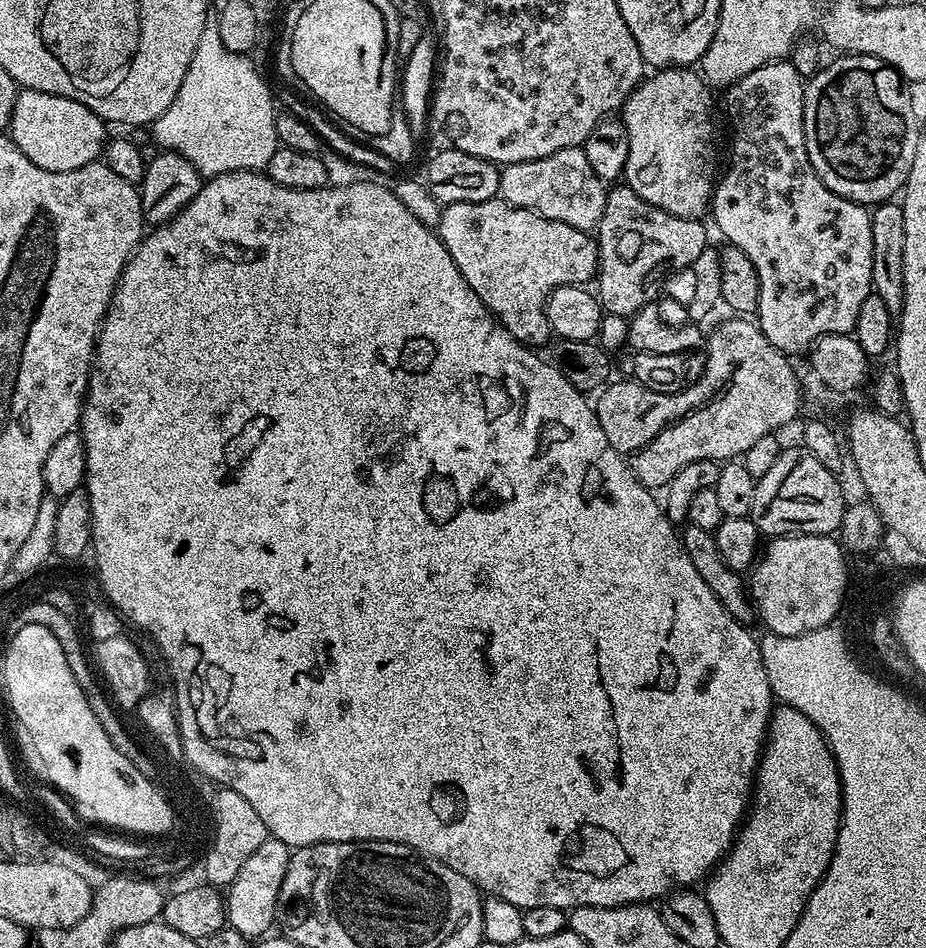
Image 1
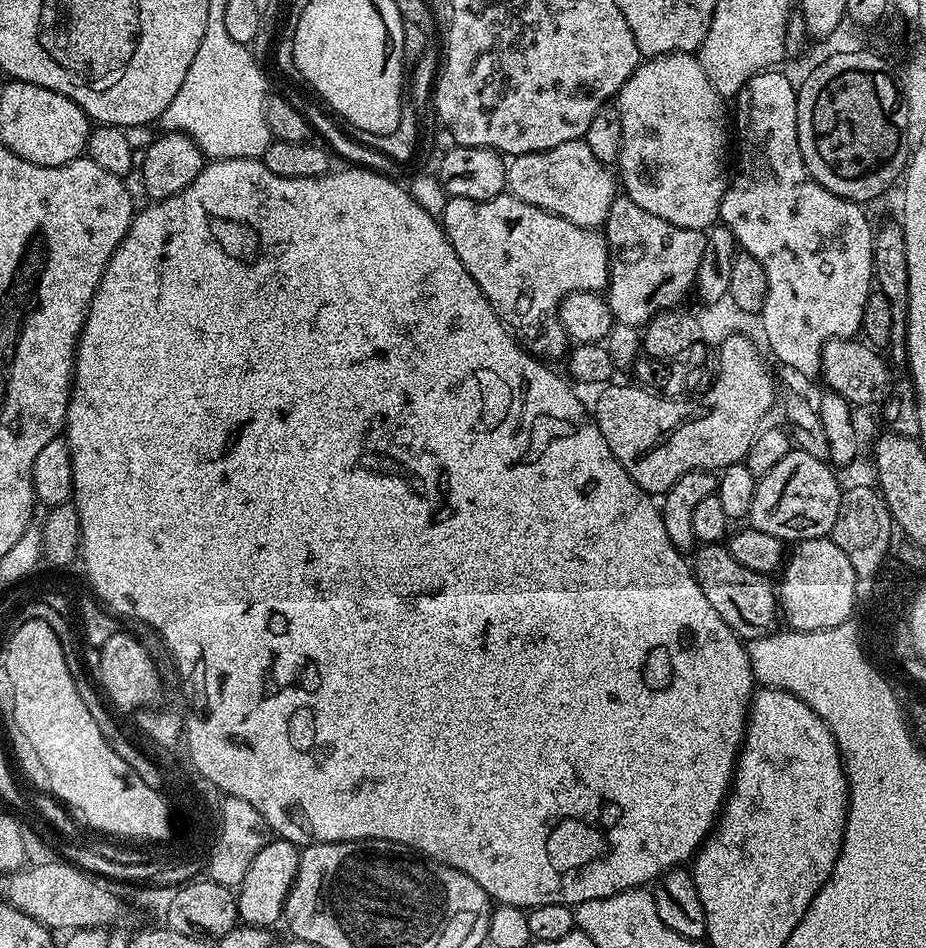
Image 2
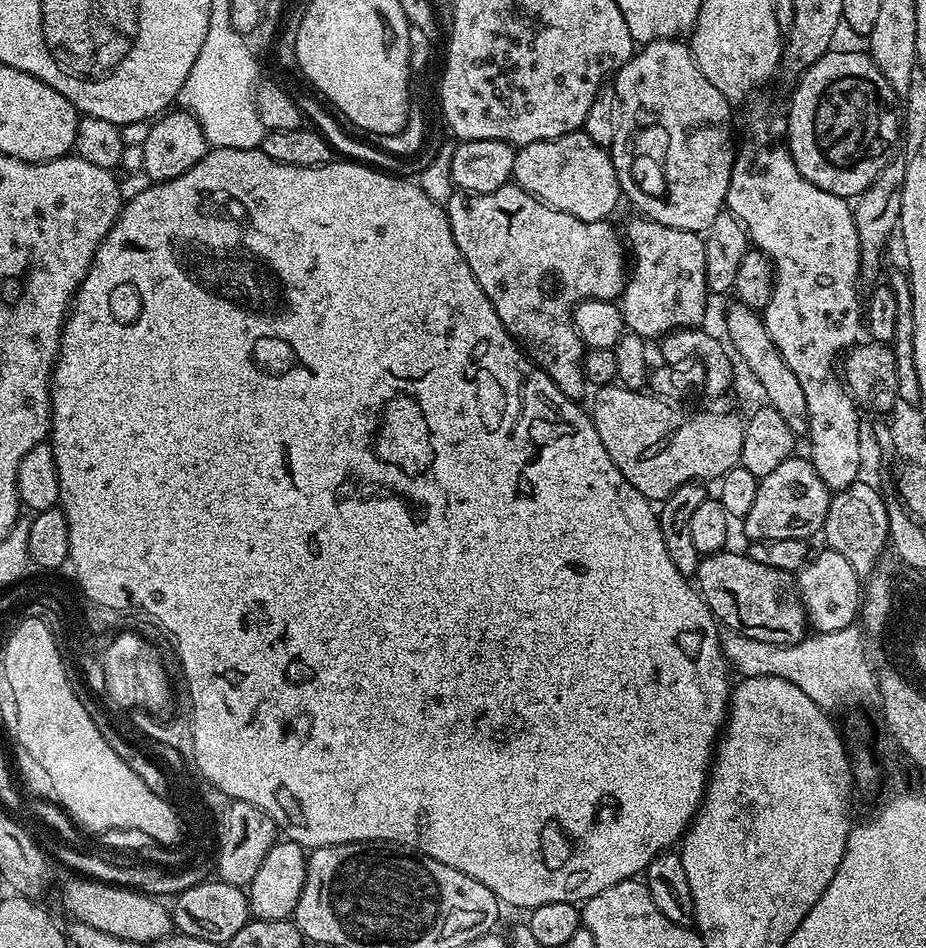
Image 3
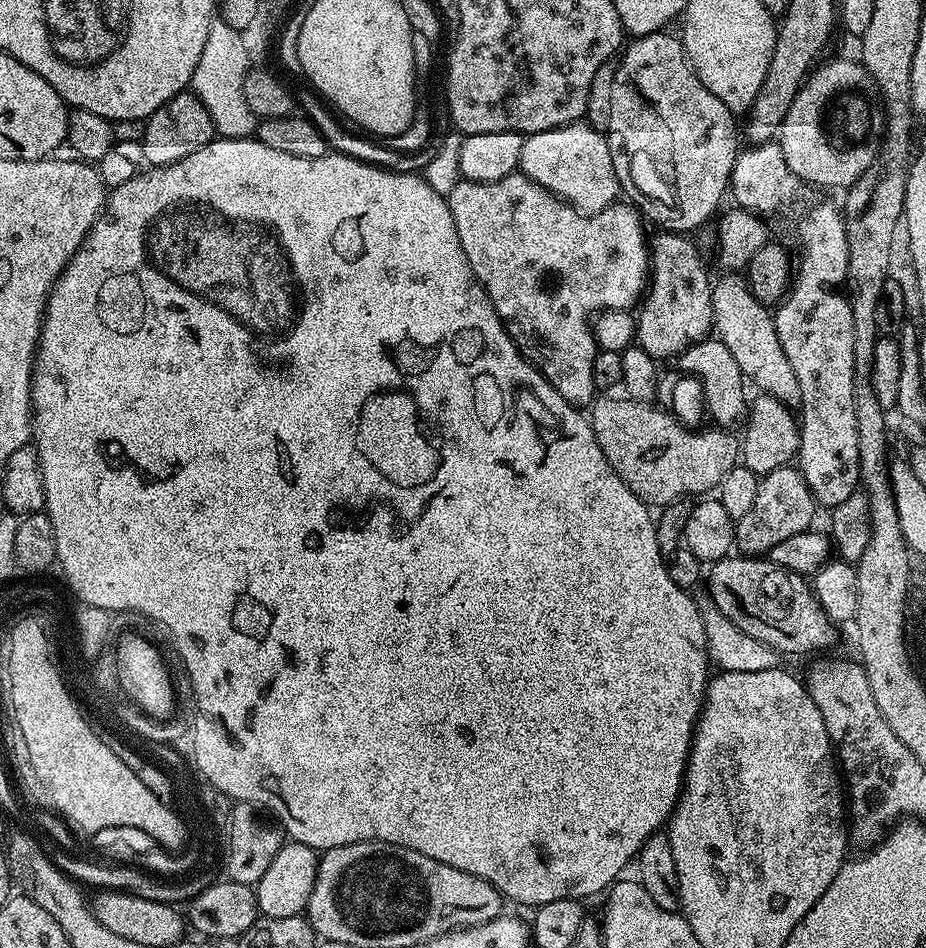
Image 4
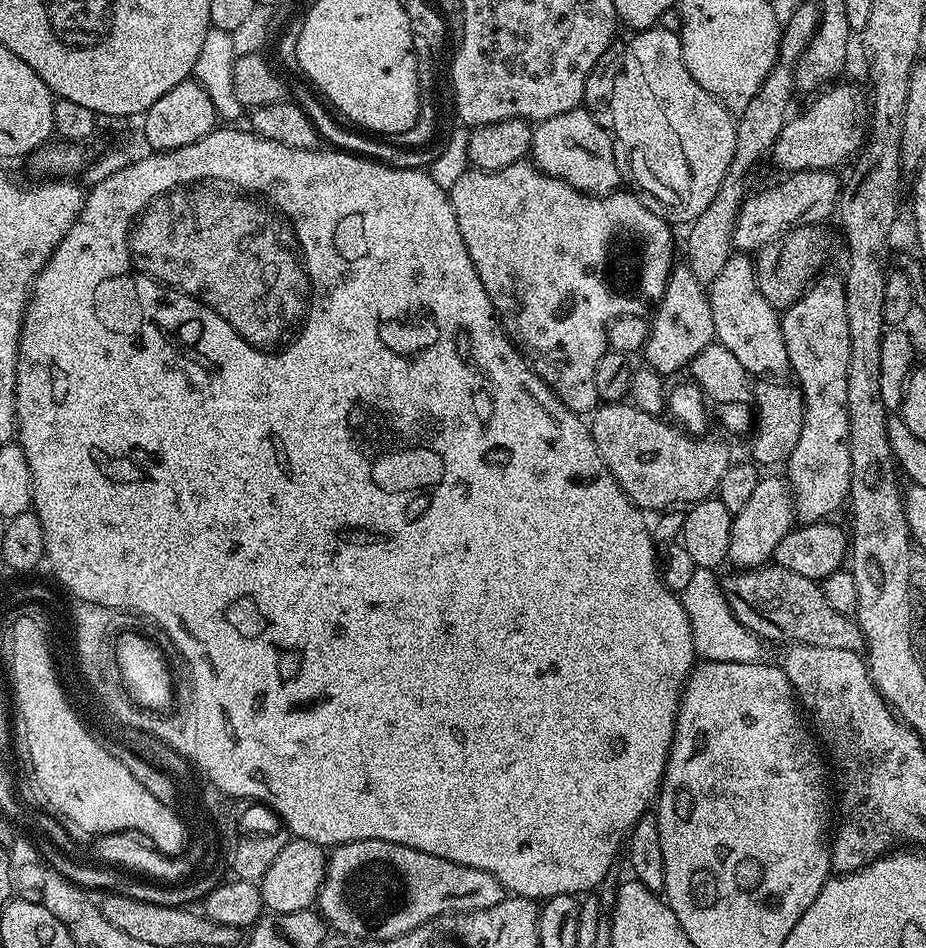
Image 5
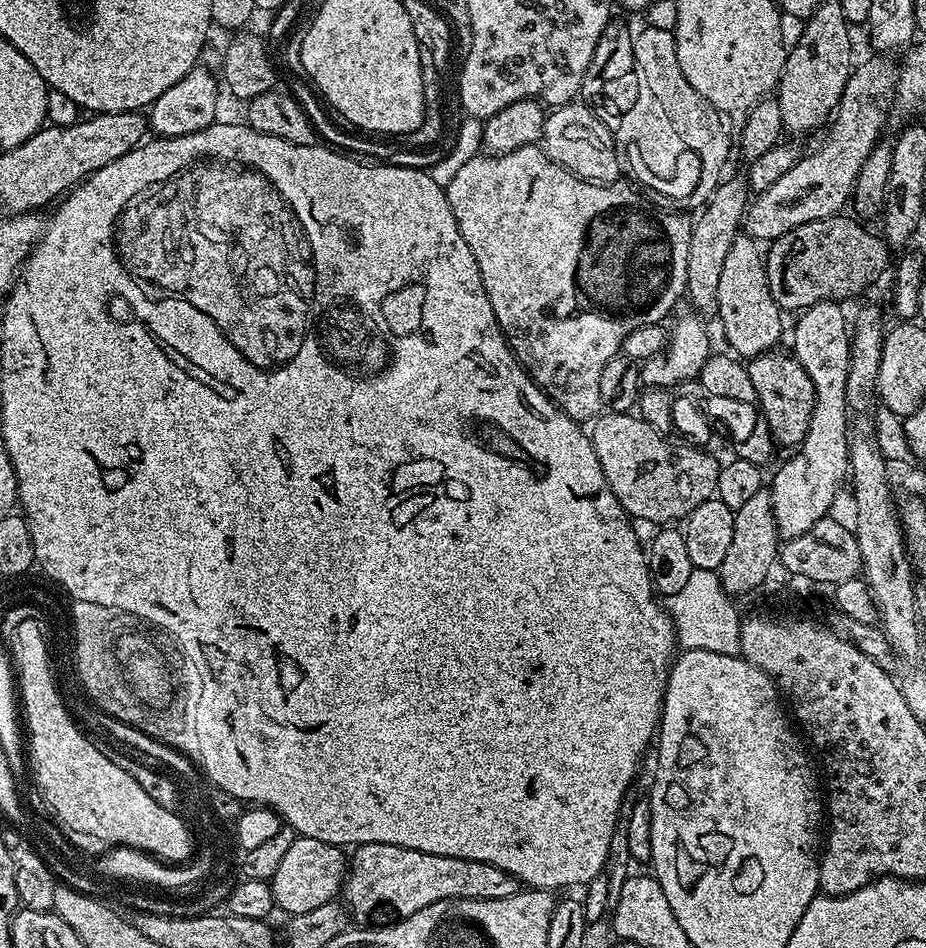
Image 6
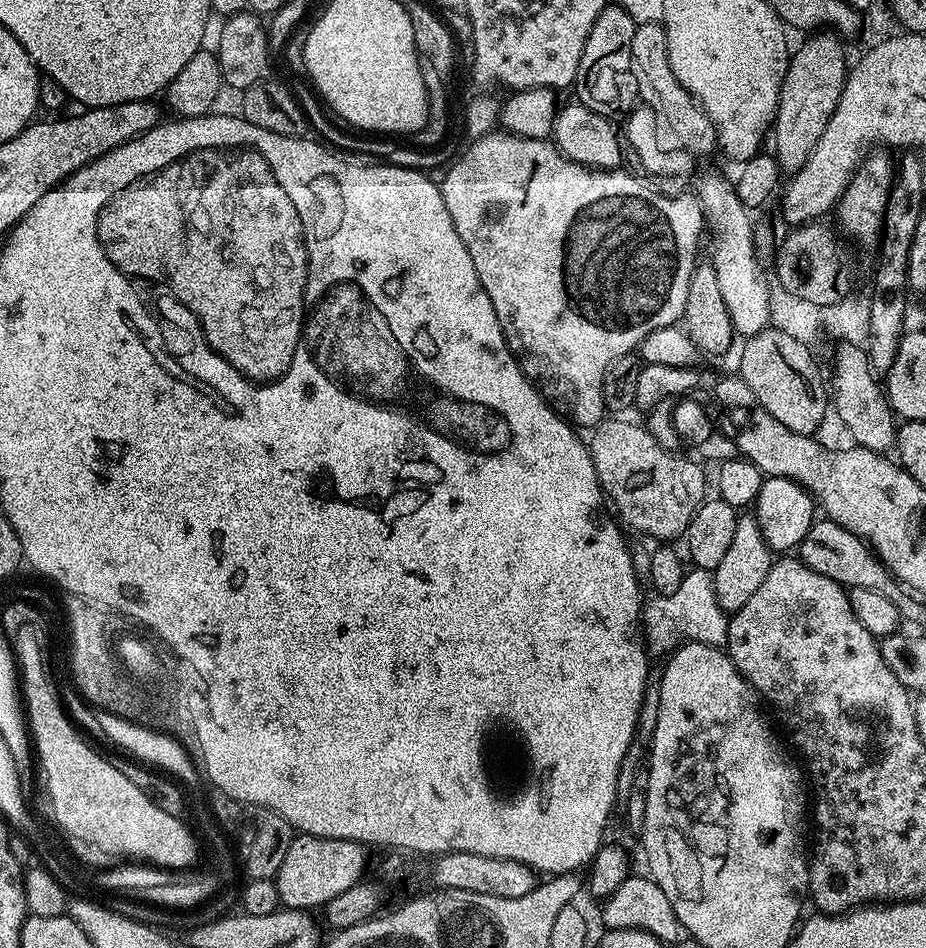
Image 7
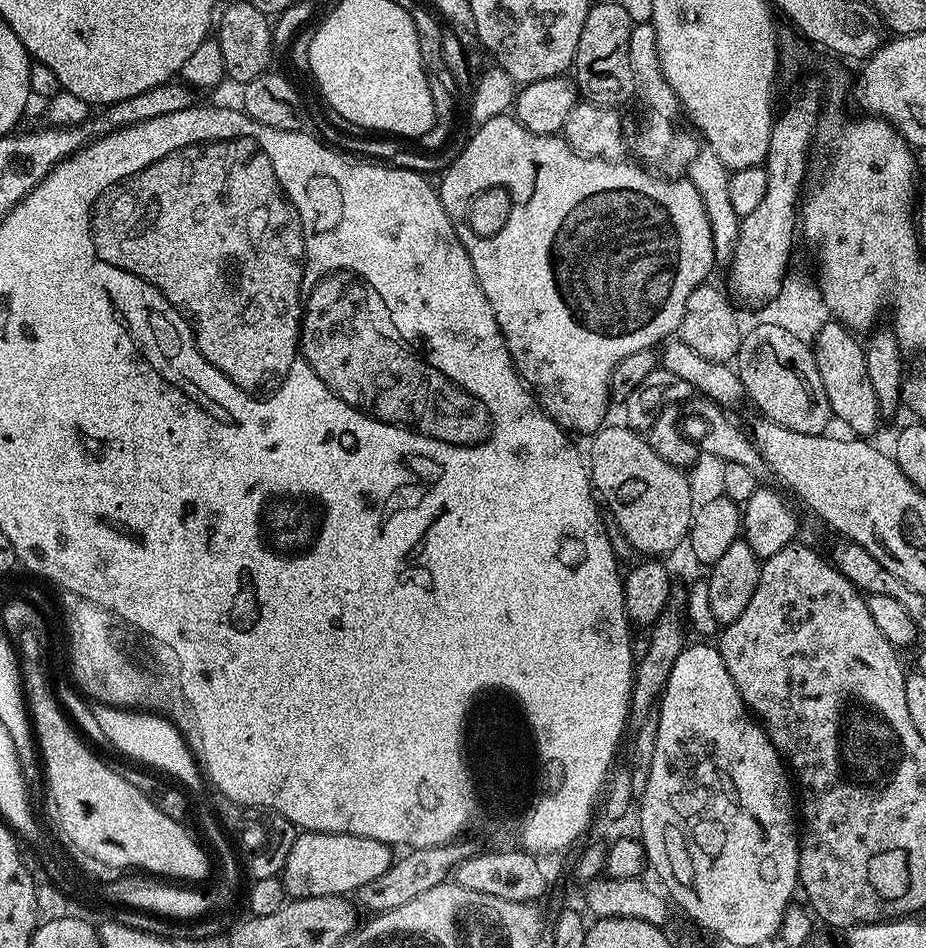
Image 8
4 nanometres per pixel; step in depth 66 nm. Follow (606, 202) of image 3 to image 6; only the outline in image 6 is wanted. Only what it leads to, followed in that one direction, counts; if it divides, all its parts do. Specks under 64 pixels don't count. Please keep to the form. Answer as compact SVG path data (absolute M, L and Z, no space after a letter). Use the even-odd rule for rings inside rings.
M583 102L553 107L544 118L543 150L553 162L582 180L592 184L615 184L621 179L622 163L616 153L613 129L604 124L607 123Z

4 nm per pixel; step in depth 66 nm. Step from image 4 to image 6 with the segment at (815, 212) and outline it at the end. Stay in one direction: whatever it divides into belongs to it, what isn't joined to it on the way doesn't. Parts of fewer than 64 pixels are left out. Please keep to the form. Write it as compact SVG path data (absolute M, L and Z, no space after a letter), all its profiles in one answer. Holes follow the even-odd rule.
M831 300L805 308L795 318L796 329L792 332L792 355L802 362L802 370L810 374L810 382L814 382L814 414L810 422L810 430L806 438L798 446L798 450L773 476L770 476L772 509L776 523L776 535L781 541L798 538L798 534L806 534L814 522L825 519L840 492L840 483L845 483L848 471L848 433L850 431L850 413L846 402L846 374L848 363L852 357L850 347L850 328L844 325L844 312L839 303Z

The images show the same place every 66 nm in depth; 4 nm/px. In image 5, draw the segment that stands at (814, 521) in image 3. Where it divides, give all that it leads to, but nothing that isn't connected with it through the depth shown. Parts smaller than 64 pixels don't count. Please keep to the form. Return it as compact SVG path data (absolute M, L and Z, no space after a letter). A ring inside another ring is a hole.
M761 475L758 486L751 497L732 518L730 530L730 550L728 560L737 569L763 568L772 560L774 550L782 538L794 526L794 501L787 479L776 476Z

